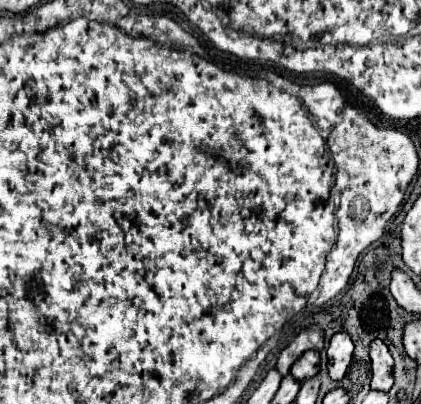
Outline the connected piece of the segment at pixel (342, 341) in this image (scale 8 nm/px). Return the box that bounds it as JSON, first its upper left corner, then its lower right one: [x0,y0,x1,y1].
[328,332,354,382]

